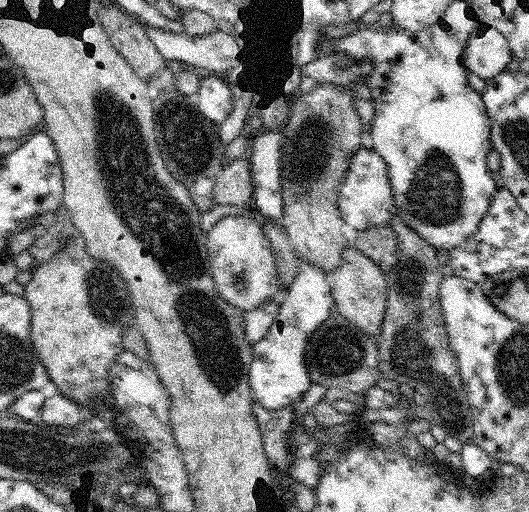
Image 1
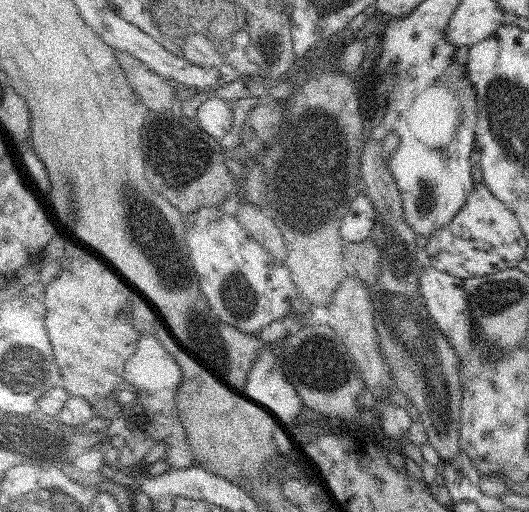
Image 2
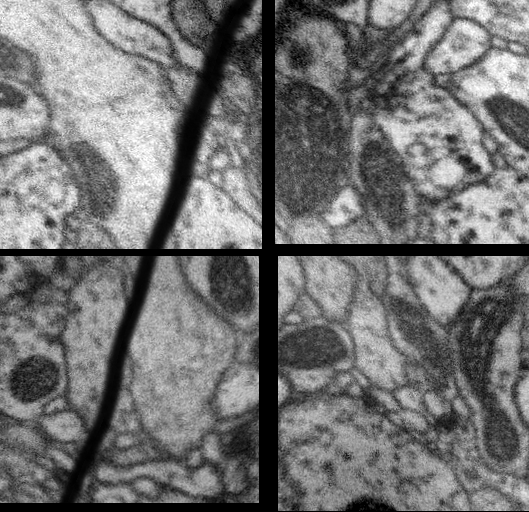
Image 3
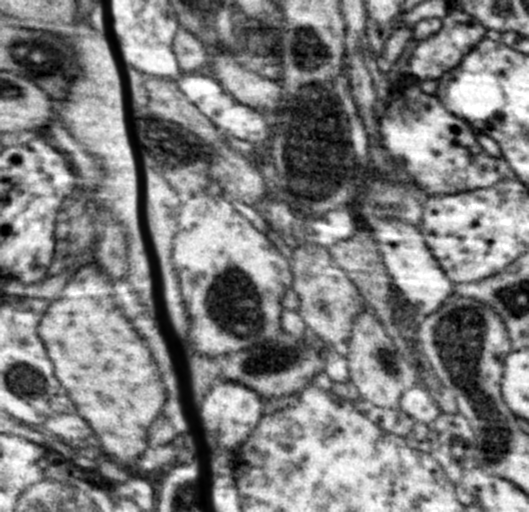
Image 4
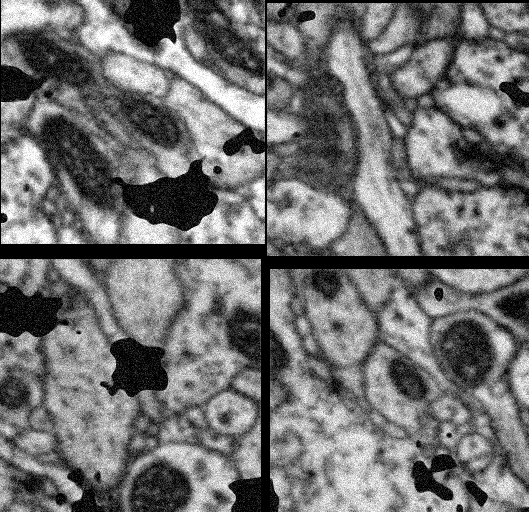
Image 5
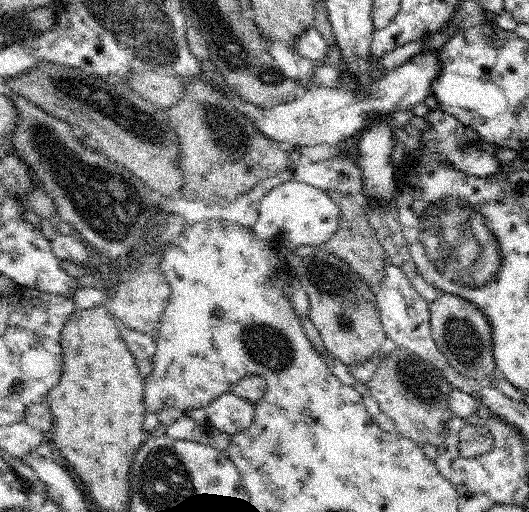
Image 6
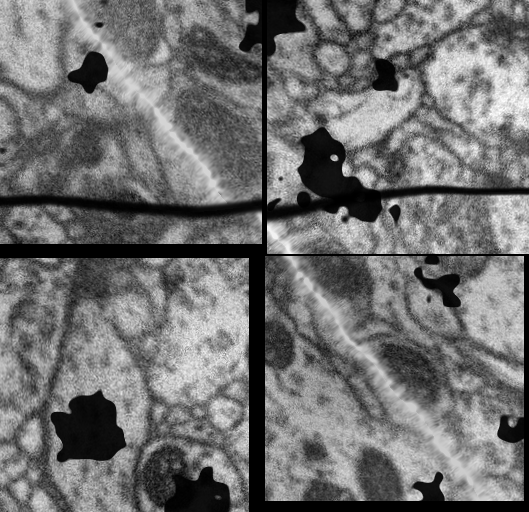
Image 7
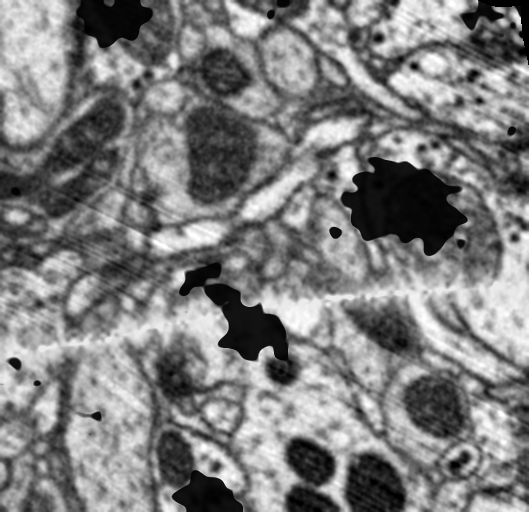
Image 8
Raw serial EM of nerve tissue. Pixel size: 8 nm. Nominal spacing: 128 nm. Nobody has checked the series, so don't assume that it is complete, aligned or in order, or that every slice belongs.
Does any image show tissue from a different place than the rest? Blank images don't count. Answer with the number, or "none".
none

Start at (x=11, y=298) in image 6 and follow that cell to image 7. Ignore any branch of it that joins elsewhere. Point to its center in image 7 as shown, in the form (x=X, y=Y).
(x=1, y=336)

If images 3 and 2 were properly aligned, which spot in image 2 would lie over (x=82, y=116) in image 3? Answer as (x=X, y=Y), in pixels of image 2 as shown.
(x=57, y=118)

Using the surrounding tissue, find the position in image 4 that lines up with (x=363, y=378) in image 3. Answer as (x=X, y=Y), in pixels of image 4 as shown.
(x=354, y=388)

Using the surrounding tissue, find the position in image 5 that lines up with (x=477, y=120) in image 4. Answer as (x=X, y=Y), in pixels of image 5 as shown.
(x=475, y=126)

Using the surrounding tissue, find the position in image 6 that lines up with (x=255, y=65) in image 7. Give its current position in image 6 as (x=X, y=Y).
(x=272, y=74)

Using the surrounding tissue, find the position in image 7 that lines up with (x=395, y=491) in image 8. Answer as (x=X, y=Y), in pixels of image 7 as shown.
(x=394, y=477)

